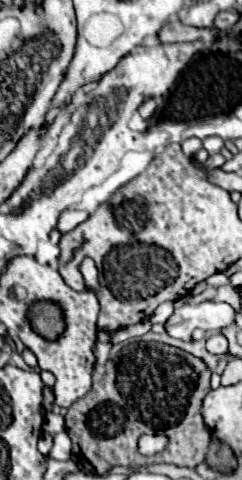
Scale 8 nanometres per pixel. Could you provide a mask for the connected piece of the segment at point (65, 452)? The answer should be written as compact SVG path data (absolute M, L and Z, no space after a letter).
M65 431L57 433L55 435L55 441L53 441L53 447L49 451L49 455L45 455L45 459L59 459L59 461L67 461L71 459L71 439Z

